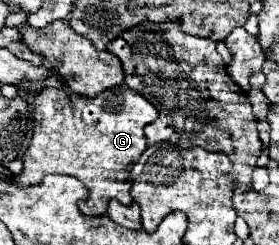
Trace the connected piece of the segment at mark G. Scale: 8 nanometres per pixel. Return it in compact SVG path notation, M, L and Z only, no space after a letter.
M41 89L33 97L33 137L23 157L25 169L18 184L36 185L49 174L70 175L89 189L83 213L105 213L109 199L129 205L129 167L147 149L143 127L155 119L157 109L131 89L109 89L97 97L67 95L63 89Z

